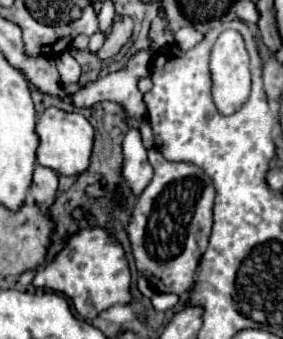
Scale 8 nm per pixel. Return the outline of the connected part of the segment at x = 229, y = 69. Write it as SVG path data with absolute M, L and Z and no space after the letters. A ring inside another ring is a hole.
M239 33L221 35L213 53L213 99L223 115L231 115L247 101L251 91L249 55ZM235 47L241 47L241 59L237 59Z

